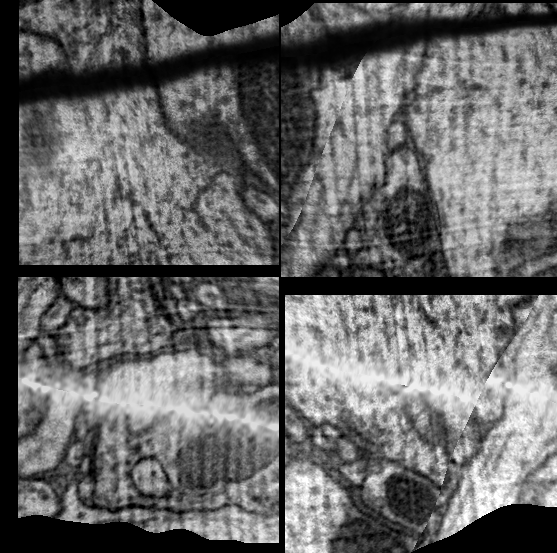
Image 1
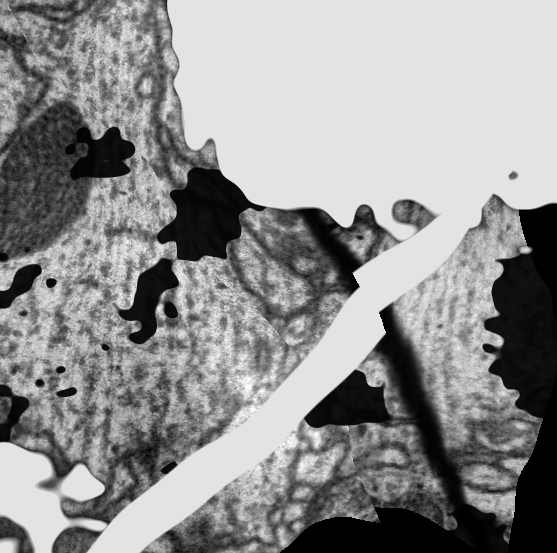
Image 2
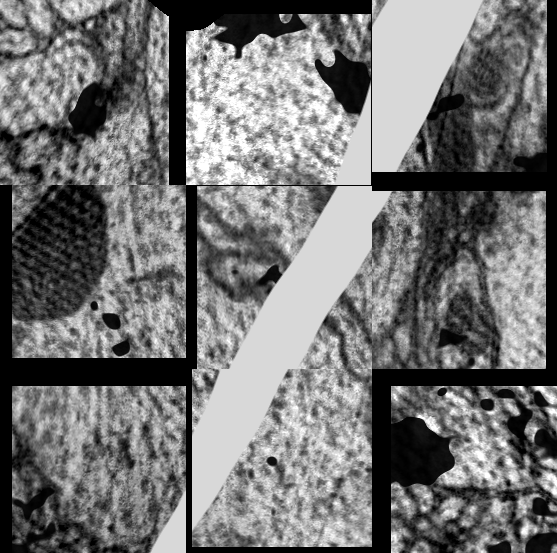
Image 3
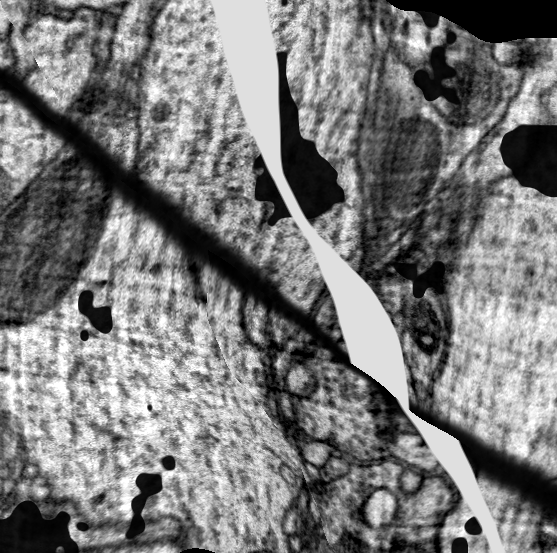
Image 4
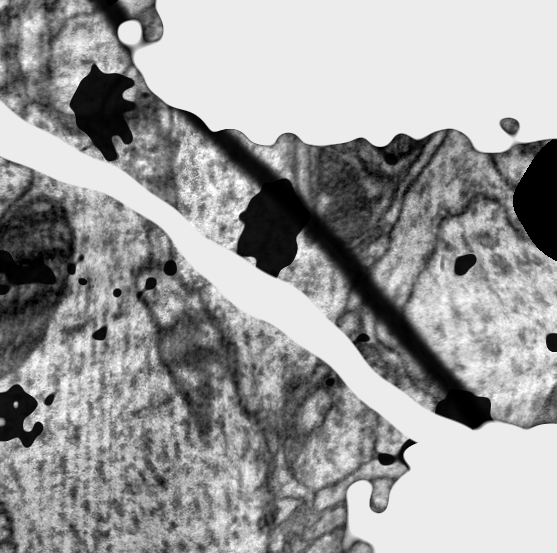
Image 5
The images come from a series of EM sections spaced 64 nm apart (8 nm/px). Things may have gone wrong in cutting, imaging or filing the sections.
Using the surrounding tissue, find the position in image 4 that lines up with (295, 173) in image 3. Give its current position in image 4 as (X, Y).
(262, 208)

